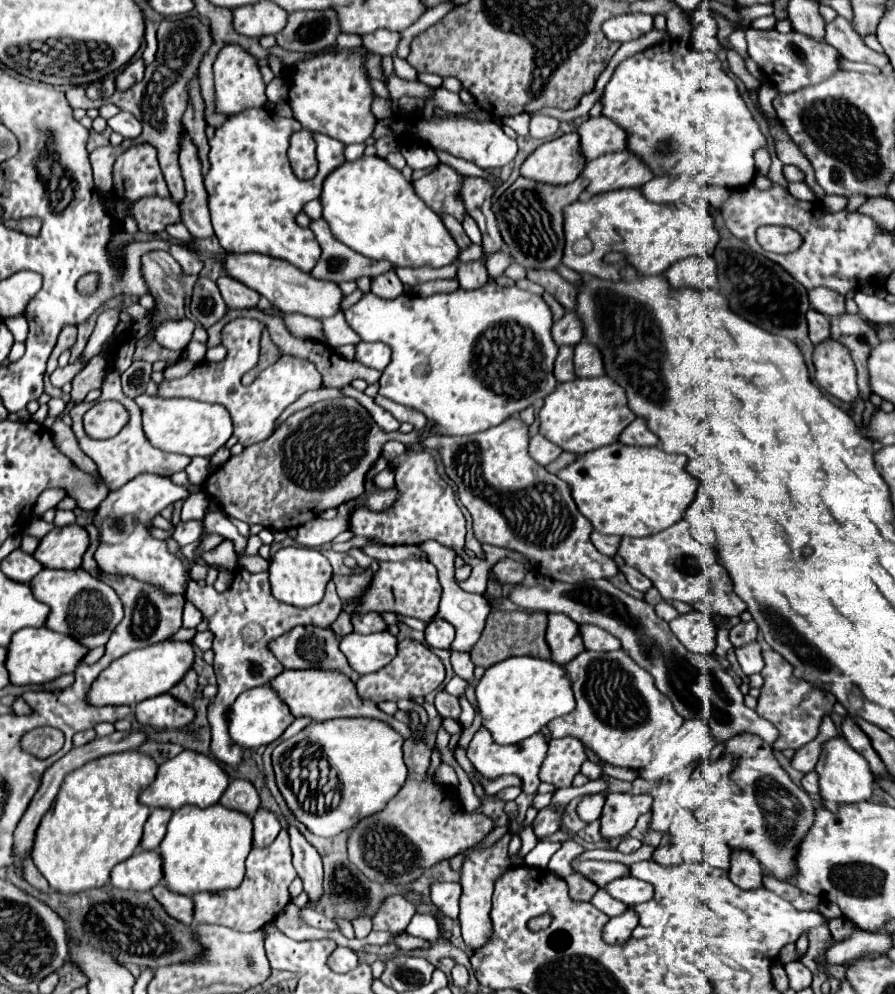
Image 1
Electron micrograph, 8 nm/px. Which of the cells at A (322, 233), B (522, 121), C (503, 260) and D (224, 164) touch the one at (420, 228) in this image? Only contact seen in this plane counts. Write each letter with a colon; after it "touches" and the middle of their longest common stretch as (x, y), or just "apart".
A: touches (351, 248)
B: apart
C: apart
D: touches (327, 175)

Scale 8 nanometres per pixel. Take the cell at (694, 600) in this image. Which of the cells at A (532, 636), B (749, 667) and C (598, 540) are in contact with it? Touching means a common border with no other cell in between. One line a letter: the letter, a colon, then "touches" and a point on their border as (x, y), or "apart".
A: apart
B: apart
C: touches (618, 545)

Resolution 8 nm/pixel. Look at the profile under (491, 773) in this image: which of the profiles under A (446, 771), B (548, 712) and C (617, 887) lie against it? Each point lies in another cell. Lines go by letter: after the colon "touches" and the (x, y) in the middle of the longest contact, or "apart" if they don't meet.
A: apart
B: touches (506, 744)
C: apart

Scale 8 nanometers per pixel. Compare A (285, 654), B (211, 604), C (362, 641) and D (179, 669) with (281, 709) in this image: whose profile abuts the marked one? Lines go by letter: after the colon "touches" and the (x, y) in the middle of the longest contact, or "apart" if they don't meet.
A: apart
B: touches (229, 710)
C: apart
D: apart

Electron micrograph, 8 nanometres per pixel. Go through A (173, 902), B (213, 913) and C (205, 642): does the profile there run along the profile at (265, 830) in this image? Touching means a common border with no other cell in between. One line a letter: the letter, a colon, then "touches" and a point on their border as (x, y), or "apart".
A: apart
B: touches (271, 842)
C: apart

